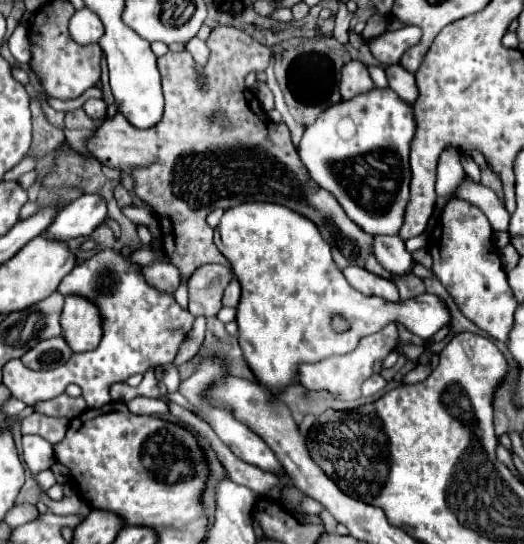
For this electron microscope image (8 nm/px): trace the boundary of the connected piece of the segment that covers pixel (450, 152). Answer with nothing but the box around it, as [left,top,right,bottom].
[436,147,465,198]

